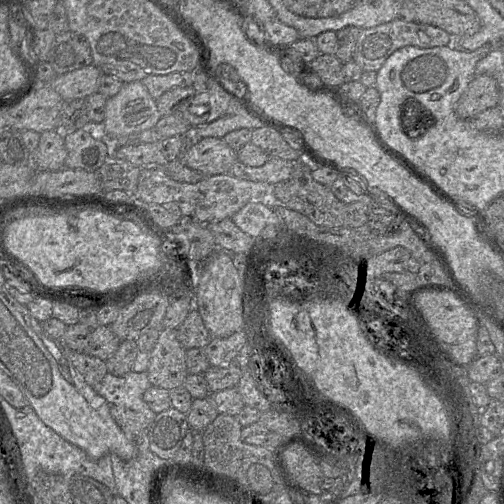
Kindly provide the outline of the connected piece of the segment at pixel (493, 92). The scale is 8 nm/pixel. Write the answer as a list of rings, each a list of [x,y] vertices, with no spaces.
[[[488,75],[475,76],[456,104],[456,113],[462,119],[470,119],[497,107],[499,100],[500,91],[495,79]]]

